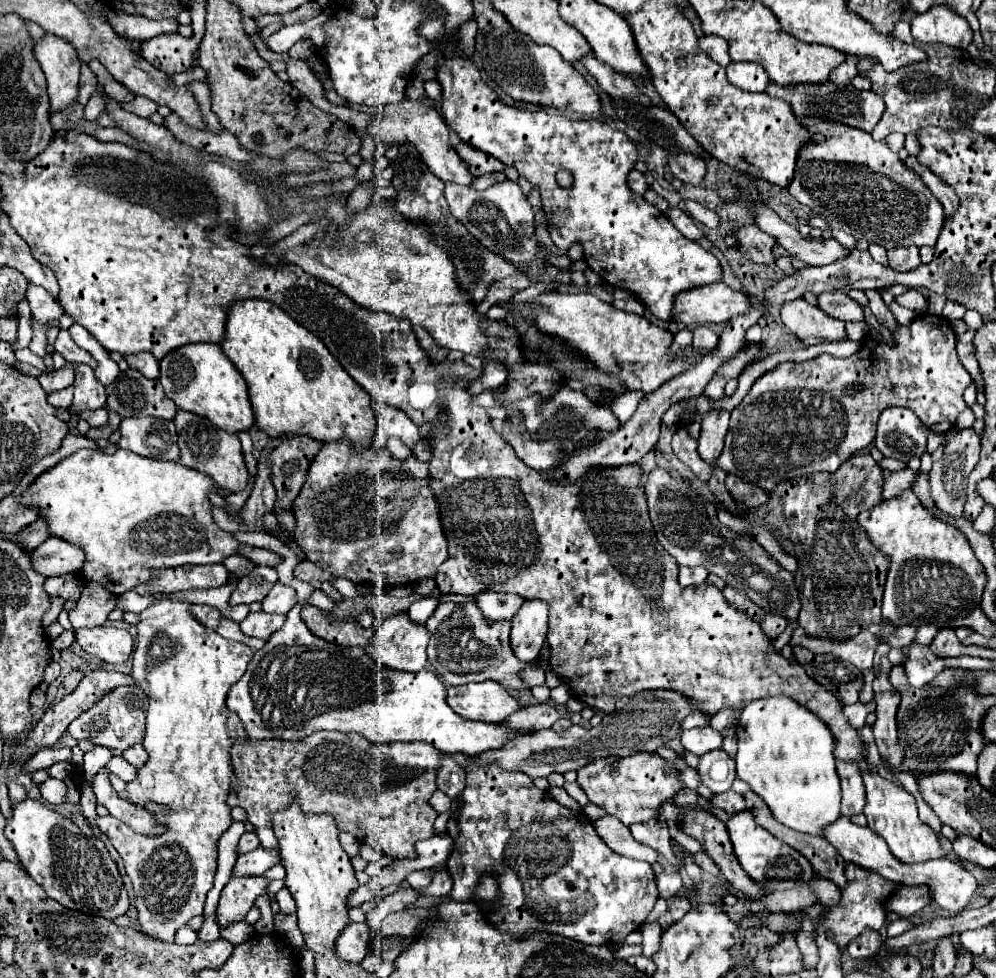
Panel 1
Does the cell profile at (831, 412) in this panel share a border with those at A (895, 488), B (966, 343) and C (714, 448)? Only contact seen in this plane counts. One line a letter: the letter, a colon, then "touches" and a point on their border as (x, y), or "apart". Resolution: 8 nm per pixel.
A: apart
B: touches (961, 361)
C: touches (724, 439)

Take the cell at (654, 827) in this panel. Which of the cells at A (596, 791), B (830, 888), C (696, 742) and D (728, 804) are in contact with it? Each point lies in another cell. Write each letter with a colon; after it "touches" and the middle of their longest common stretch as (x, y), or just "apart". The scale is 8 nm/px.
A: touches (643, 822)
B: apart
C: apart
D: apart

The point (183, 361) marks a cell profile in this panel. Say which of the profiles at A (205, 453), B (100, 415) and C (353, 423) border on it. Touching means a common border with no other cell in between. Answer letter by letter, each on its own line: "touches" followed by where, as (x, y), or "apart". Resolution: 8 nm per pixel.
A: touches (209, 420)
B: apart
C: touches (243, 378)

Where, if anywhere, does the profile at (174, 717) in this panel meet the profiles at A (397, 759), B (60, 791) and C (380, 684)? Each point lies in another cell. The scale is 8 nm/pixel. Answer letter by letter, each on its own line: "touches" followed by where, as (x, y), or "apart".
A: touches (227, 801)
B: apart
C: touches (229, 691)

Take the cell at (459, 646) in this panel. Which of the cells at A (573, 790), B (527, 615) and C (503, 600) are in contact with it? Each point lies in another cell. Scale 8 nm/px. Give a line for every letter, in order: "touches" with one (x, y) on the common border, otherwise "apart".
A: apart
B: touches (510, 644)
C: touches (487, 617)

